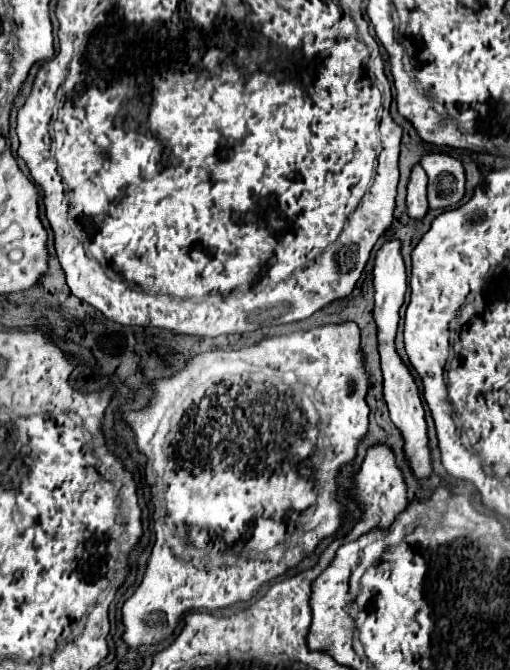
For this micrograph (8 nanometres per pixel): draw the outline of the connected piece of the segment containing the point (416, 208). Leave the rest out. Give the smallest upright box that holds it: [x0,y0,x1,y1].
[408,164,428,220]

